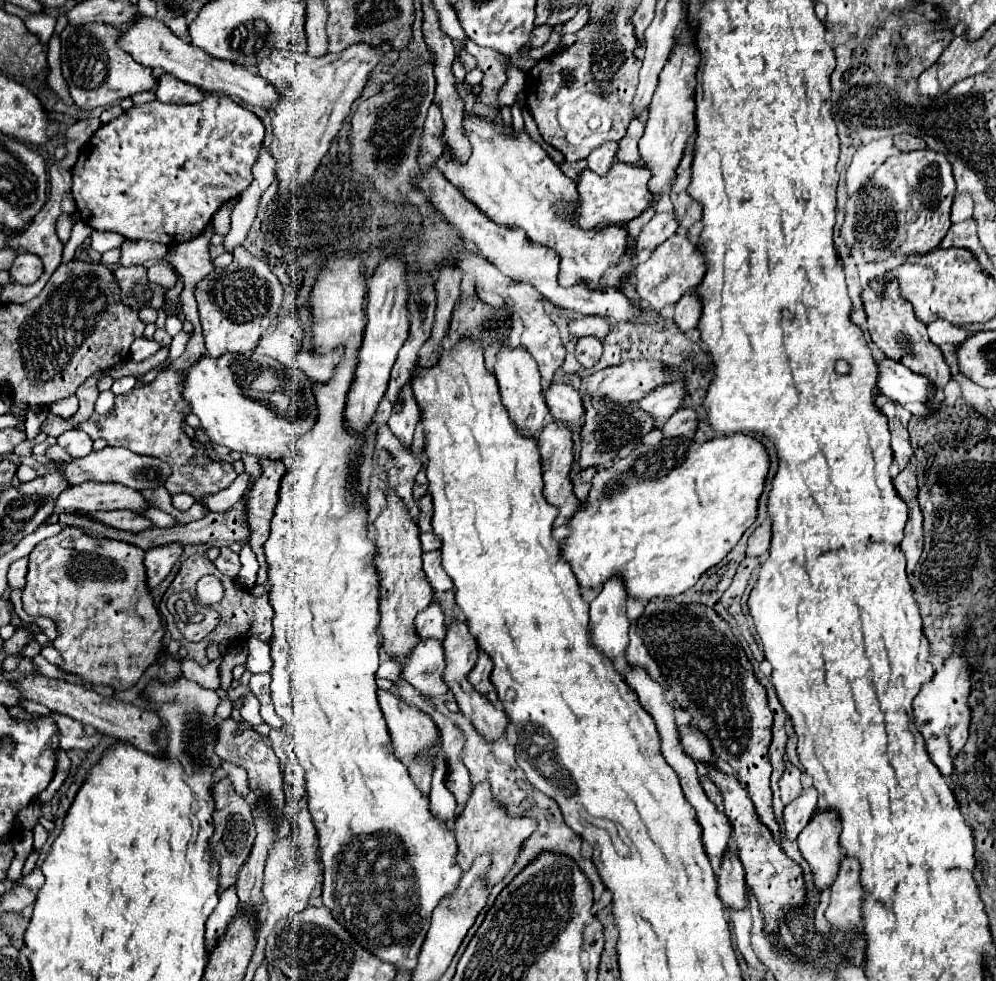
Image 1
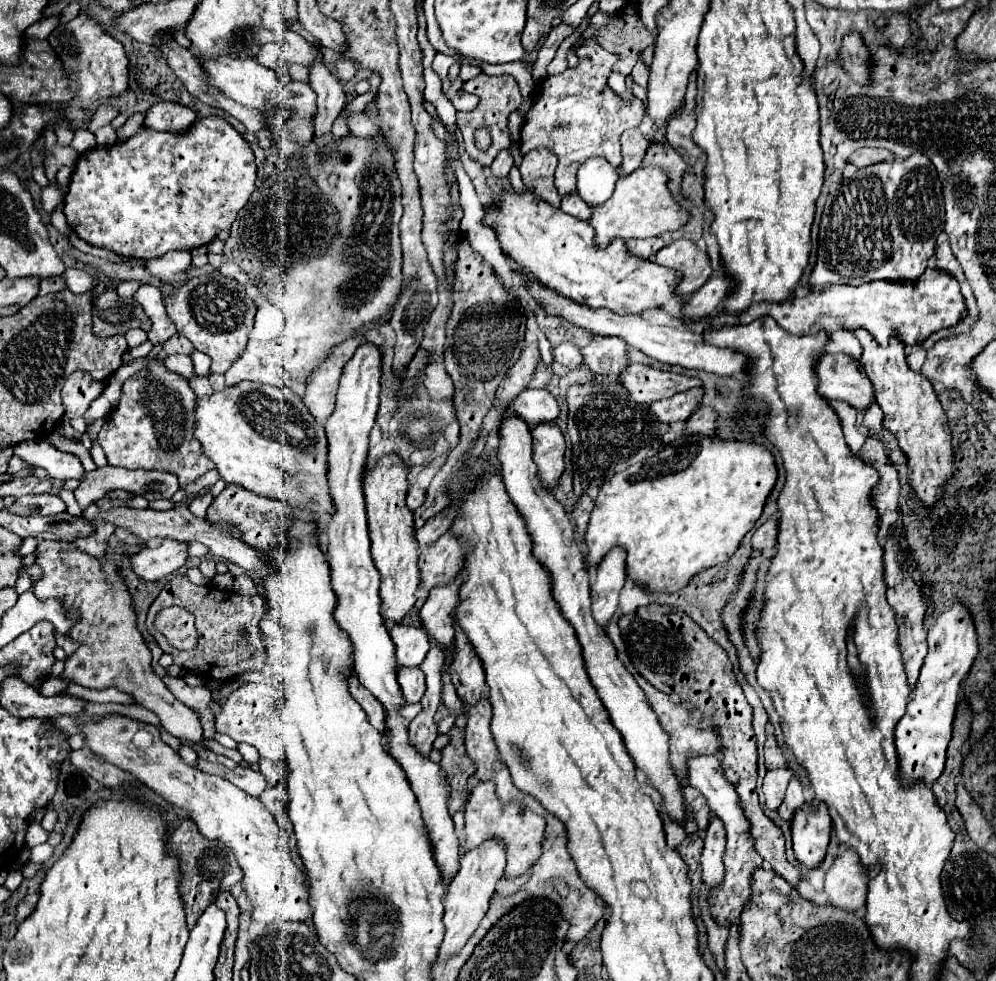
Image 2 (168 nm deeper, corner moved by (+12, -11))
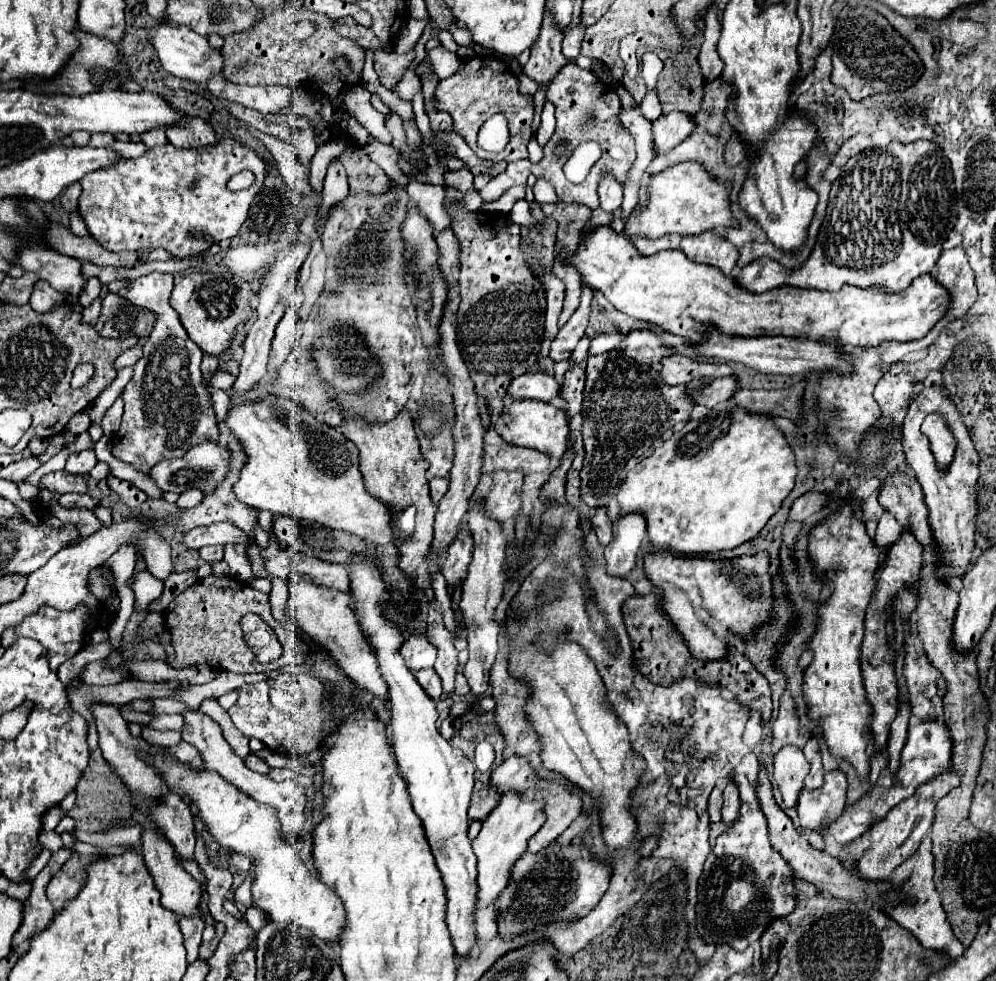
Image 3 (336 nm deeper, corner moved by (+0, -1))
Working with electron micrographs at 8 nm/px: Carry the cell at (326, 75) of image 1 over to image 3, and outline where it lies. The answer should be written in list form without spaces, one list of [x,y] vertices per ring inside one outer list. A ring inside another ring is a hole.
[[[160,23],[158,27],[152,29],[152,37],[150,37],[156,53],[158,53],[158,59],[162,63],[162,67],[168,71],[168,73],[174,73],[176,77],[184,77],[184,79],[192,79],[200,85],[206,85],[214,75],[218,77],[224,77],[224,55],[222,55],[222,49],[214,49],[210,47],[208,39],[194,33],[192,29],[188,27],[174,27],[174,25],[168,25],[168,23]]]

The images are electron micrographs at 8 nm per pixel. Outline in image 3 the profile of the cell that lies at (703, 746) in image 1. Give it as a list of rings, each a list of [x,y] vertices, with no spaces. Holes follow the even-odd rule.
[[[736,771],[730,779],[740,791],[740,815],[738,821],[718,837],[704,865],[696,907],[698,931],[706,943],[728,943],[734,949],[746,949],[760,939],[764,927],[776,917],[786,917],[794,909],[794,873],[768,841],[766,817],[750,781]]]

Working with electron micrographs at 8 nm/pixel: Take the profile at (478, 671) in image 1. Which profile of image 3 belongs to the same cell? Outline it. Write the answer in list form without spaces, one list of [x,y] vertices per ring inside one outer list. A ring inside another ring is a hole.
[[[472,513],[472,537],[474,537],[474,559],[468,569],[468,577],[462,585],[462,601],[460,609],[464,615],[464,623],[468,629],[468,663],[464,665],[464,675],[468,679],[468,685],[474,695],[480,695],[488,689],[490,681],[490,669],[494,665],[496,653],[498,653],[498,633],[500,633],[500,623],[494,619],[496,605],[502,599],[502,589],[504,589],[504,549],[506,549],[506,539],[502,535],[502,525],[496,525],[496,521],[488,521],[486,517],[480,517],[480,513]]]

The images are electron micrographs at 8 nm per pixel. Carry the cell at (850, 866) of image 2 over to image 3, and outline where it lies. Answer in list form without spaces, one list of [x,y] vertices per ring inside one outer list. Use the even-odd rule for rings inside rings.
[[[952,771],[942,773],[940,777],[936,777],[936,781],[928,781],[924,785],[920,785],[920,789],[916,789],[916,793],[910,799],[904,799],[900,805],[892,807],[888,811],[888,815],[868,831],[870,839],[880,839],[880,845],[866,849],[864,855],[856,861],[858,877],[864,881],[886,881],[900,863],[904,863],[908,857],[912,857],[916,853],[922,837],[932,827],[936,801],[940,797],[944,797],[950,789],[958,787],[958,783],[960,783],[960,779],[956,773],[952,773]]]

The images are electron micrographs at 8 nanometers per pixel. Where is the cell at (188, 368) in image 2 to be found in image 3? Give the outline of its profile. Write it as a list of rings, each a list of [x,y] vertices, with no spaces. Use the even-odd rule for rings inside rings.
[[[218,369],[216,373],[212,373],[210,385],[212,385],[212,387],[216,387],[216,389],[224,389],[224,391],[228,391],[228,389],[232,389],[234,381],[236,381],[236,375],[230,375],[230,373],[226,373],[226,371],[220,371],[220,369]]]

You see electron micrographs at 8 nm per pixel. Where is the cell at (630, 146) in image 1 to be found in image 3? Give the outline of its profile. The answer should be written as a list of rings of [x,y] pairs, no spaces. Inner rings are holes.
[[[672,111],[668,115],[660,115],[652,121],[652,143],[656,153],[668,153],[676,143],[684,141],[692,133],[694,125],[688,113]]]

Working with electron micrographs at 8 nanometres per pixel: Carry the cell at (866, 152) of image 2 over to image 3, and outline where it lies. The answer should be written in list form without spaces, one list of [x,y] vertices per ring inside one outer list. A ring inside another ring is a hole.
[[[854,135],[848,143],[844,143],[844,145],[840,147],[840,151],[838,151],[836,157],[834,157],[834,165],[842,167],[842,165],[846,165],[846,161],[848,161],[850,157],[856,157],[856,155],[860,155],[862,151],[866,151],[866,149],[870,149],[870,147],[872,147],[870,135]]]

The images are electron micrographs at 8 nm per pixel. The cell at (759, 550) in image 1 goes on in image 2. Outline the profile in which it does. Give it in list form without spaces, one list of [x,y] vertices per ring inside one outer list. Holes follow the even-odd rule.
[[[770,519],[754,533],[752,547],[758,551],[774,549],[776,547],[776,535],[778,535],[778,519]]]

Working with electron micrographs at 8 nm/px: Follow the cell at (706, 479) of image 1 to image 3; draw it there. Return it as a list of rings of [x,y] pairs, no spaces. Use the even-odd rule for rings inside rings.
[[[724,401],[710,409],[704,419],[688,421],[668,441],[656,447],[650,457],[628,471],[616,499],[620,503],[620,515],[644,515],[648,539],[656,549],[670,549],[690,557],[734,549],[744,541],[754,539],[792,491],[794,479],[794,453],[772,421],[754,417],[732,401]]]

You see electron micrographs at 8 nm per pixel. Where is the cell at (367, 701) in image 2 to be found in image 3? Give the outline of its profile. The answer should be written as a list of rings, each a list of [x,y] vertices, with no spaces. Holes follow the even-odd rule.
[[[292,571],[290,575],[290,599],[288,599],[288,615],[296,621],[296,625],[312,637],[316,643],[320,643],[324,649],[332,653],[332,657],[342,665],[348,677],[356,681],[360,687],[368,689],[374,697],[380,697],[386,701],[388,689],[376,671],[376,657],[358,625],[356,613],[350,607],[350,595],[330,589],[330,587],[318,587],[310,581],[304,581],[300,573]]]

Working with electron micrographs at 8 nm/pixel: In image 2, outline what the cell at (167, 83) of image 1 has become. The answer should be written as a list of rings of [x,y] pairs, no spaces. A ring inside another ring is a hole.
[[[158,103],[148,111],[144,125],[154,131],[168,131],[180,135],[182,131],[188,131],[188,125],[192,127],[194,121],[196,113],[192,109],[178,103]]]

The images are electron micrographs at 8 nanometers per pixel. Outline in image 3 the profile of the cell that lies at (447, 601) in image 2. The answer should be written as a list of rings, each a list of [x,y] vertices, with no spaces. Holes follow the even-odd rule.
[[[458,533],[448,549],[448,561],[444,563],[442,575],[446,577],[446,583],[450,587],[458,587],[468,573],[468,565],[472,561],[472,551],[474,551],[474,543],[472,537],[464,537],[462,533]]]

